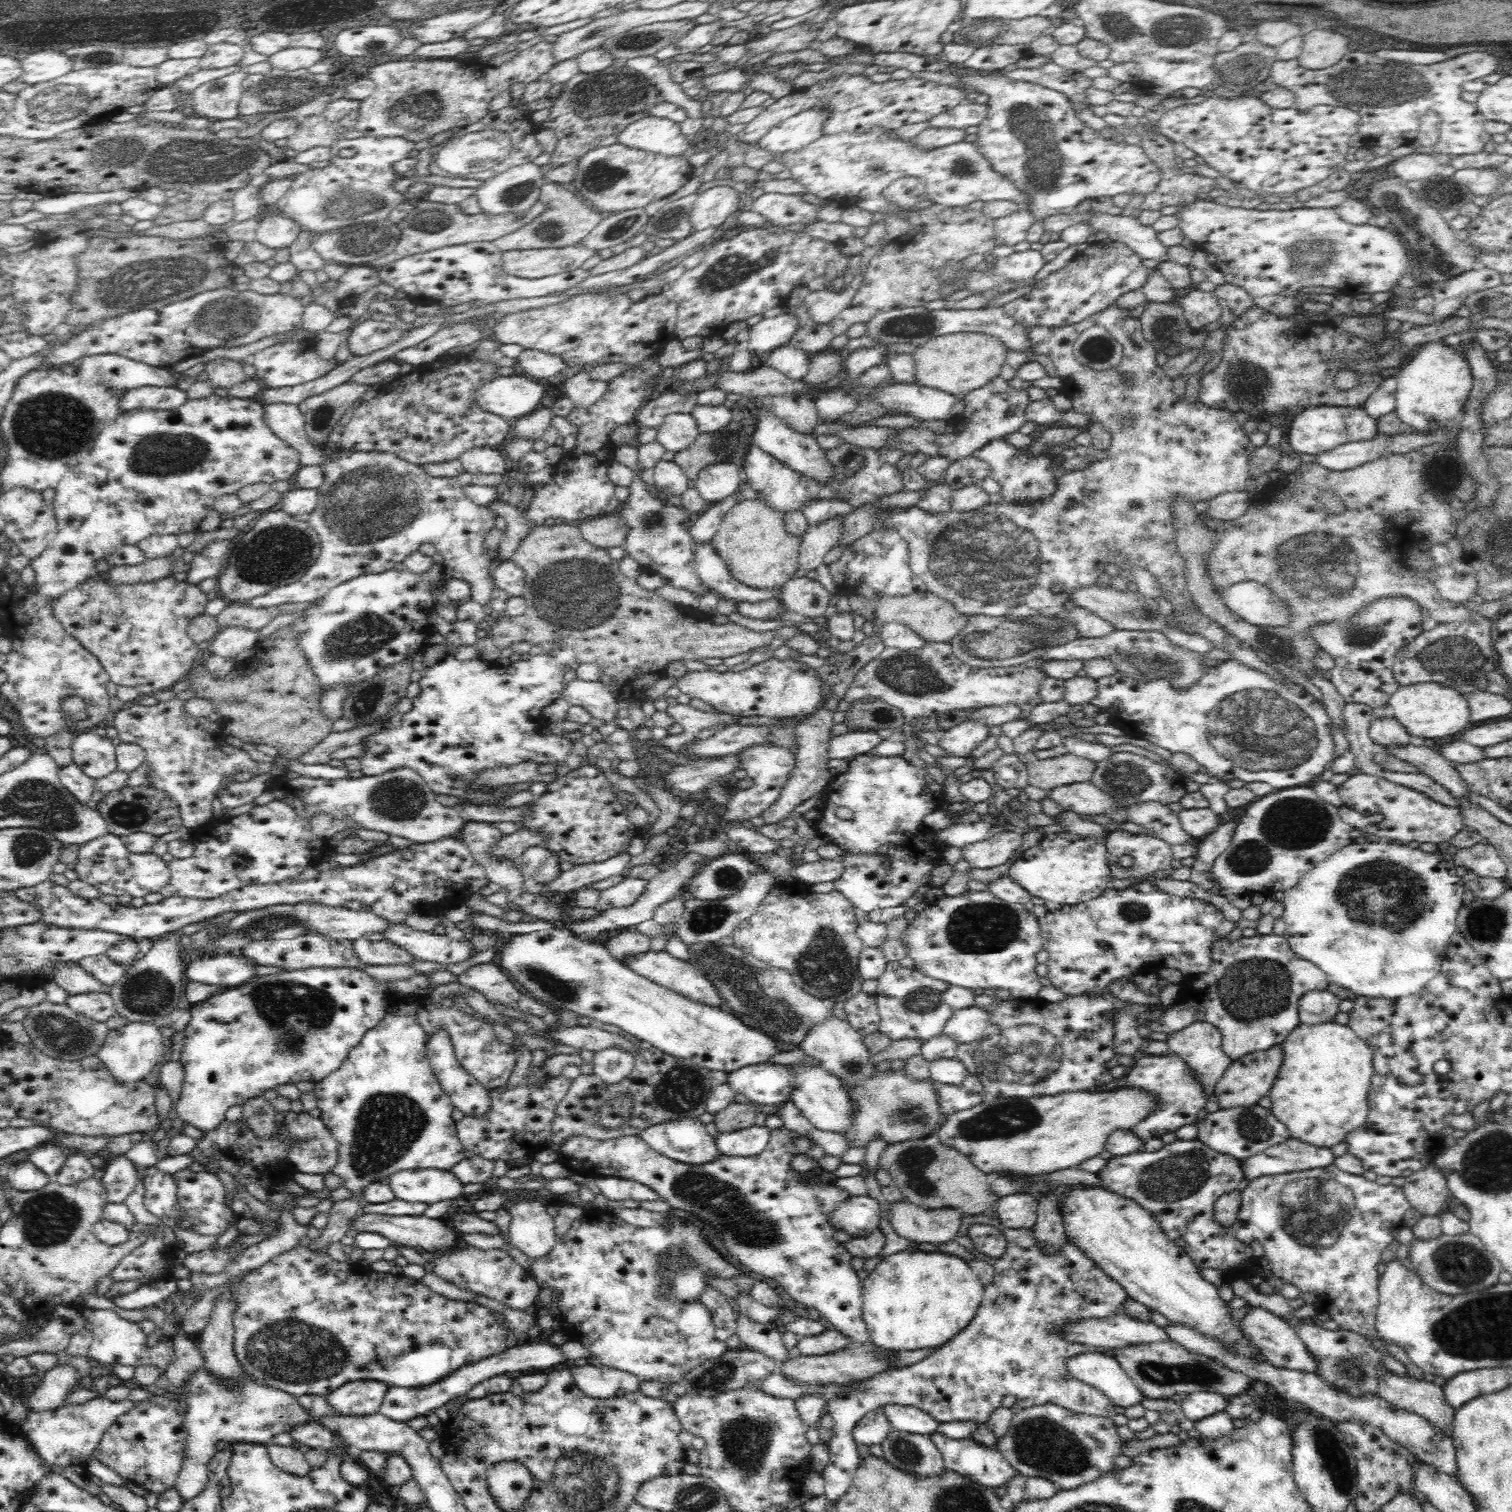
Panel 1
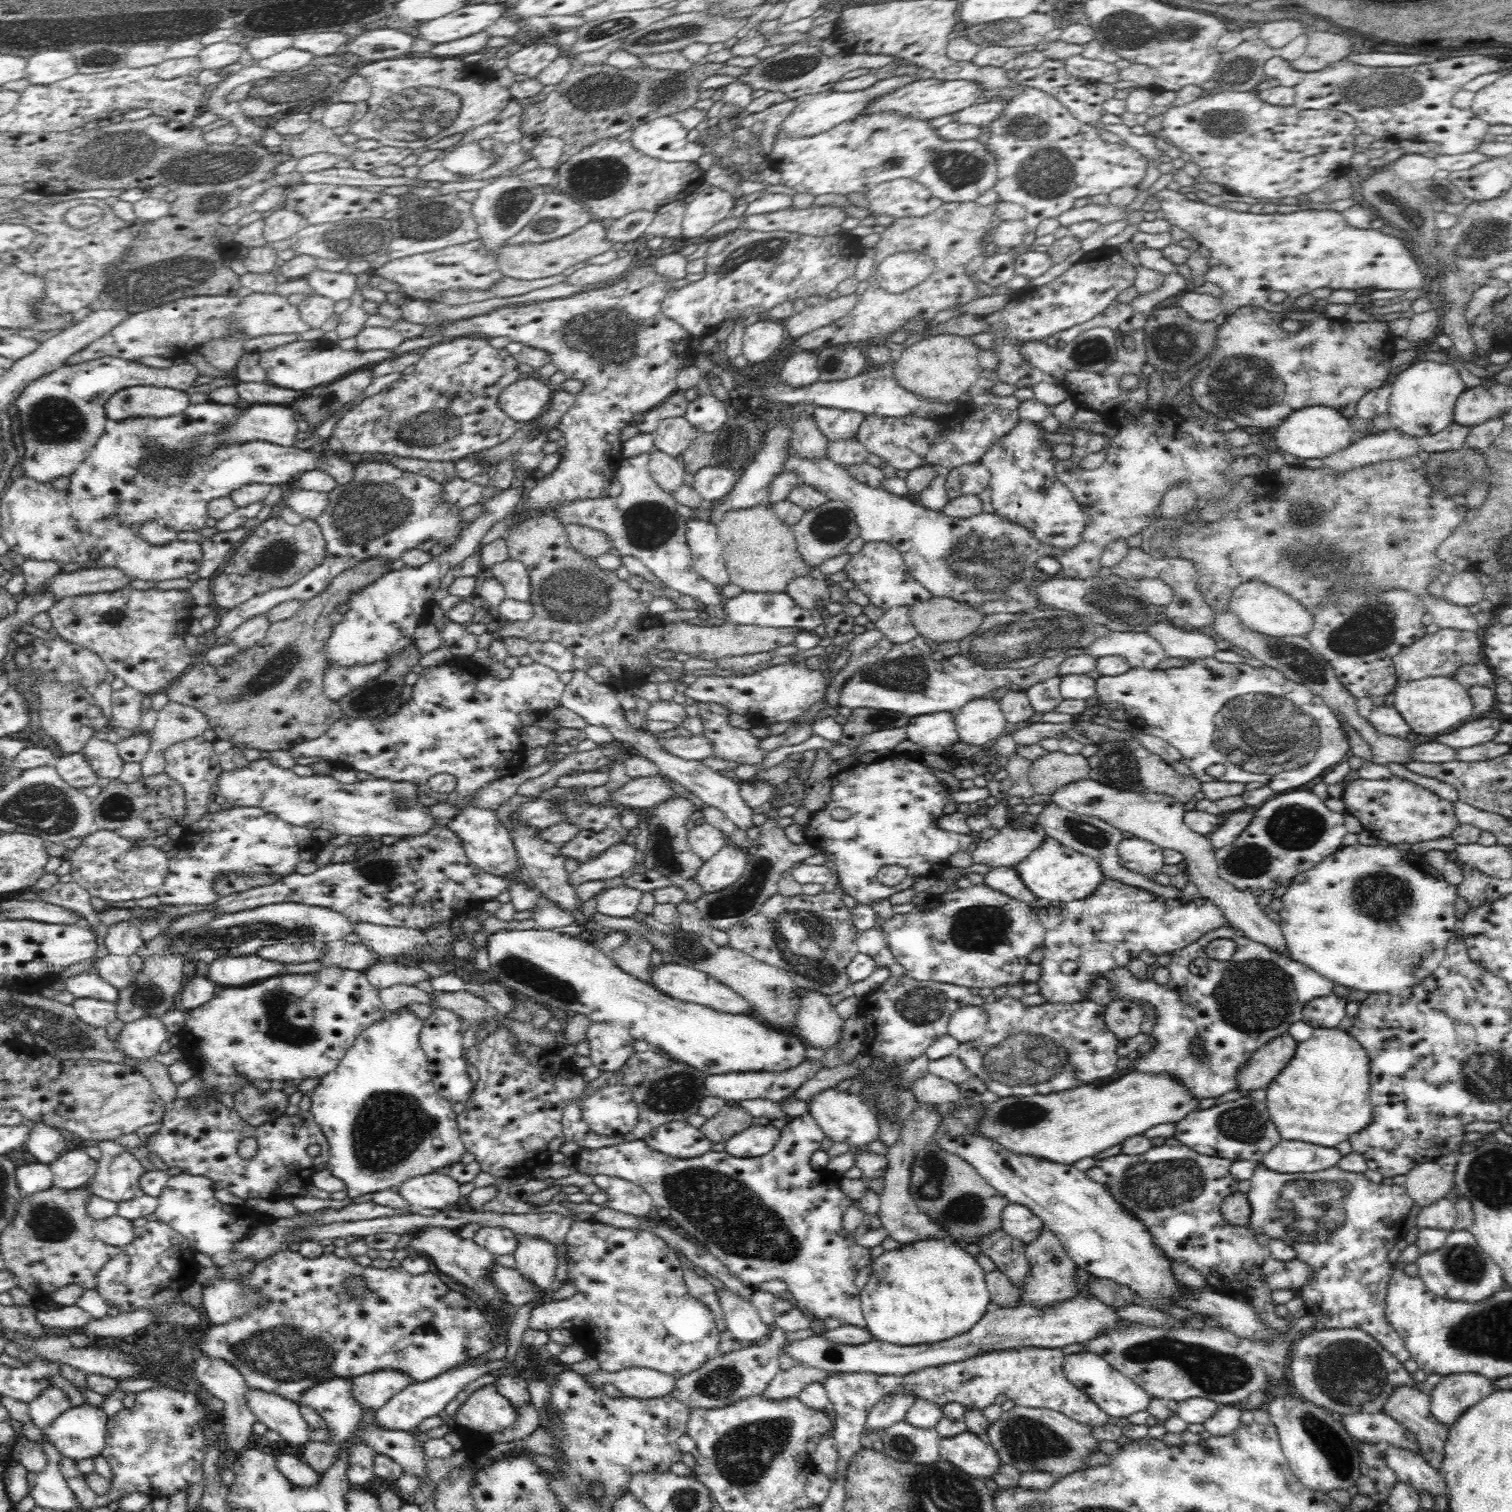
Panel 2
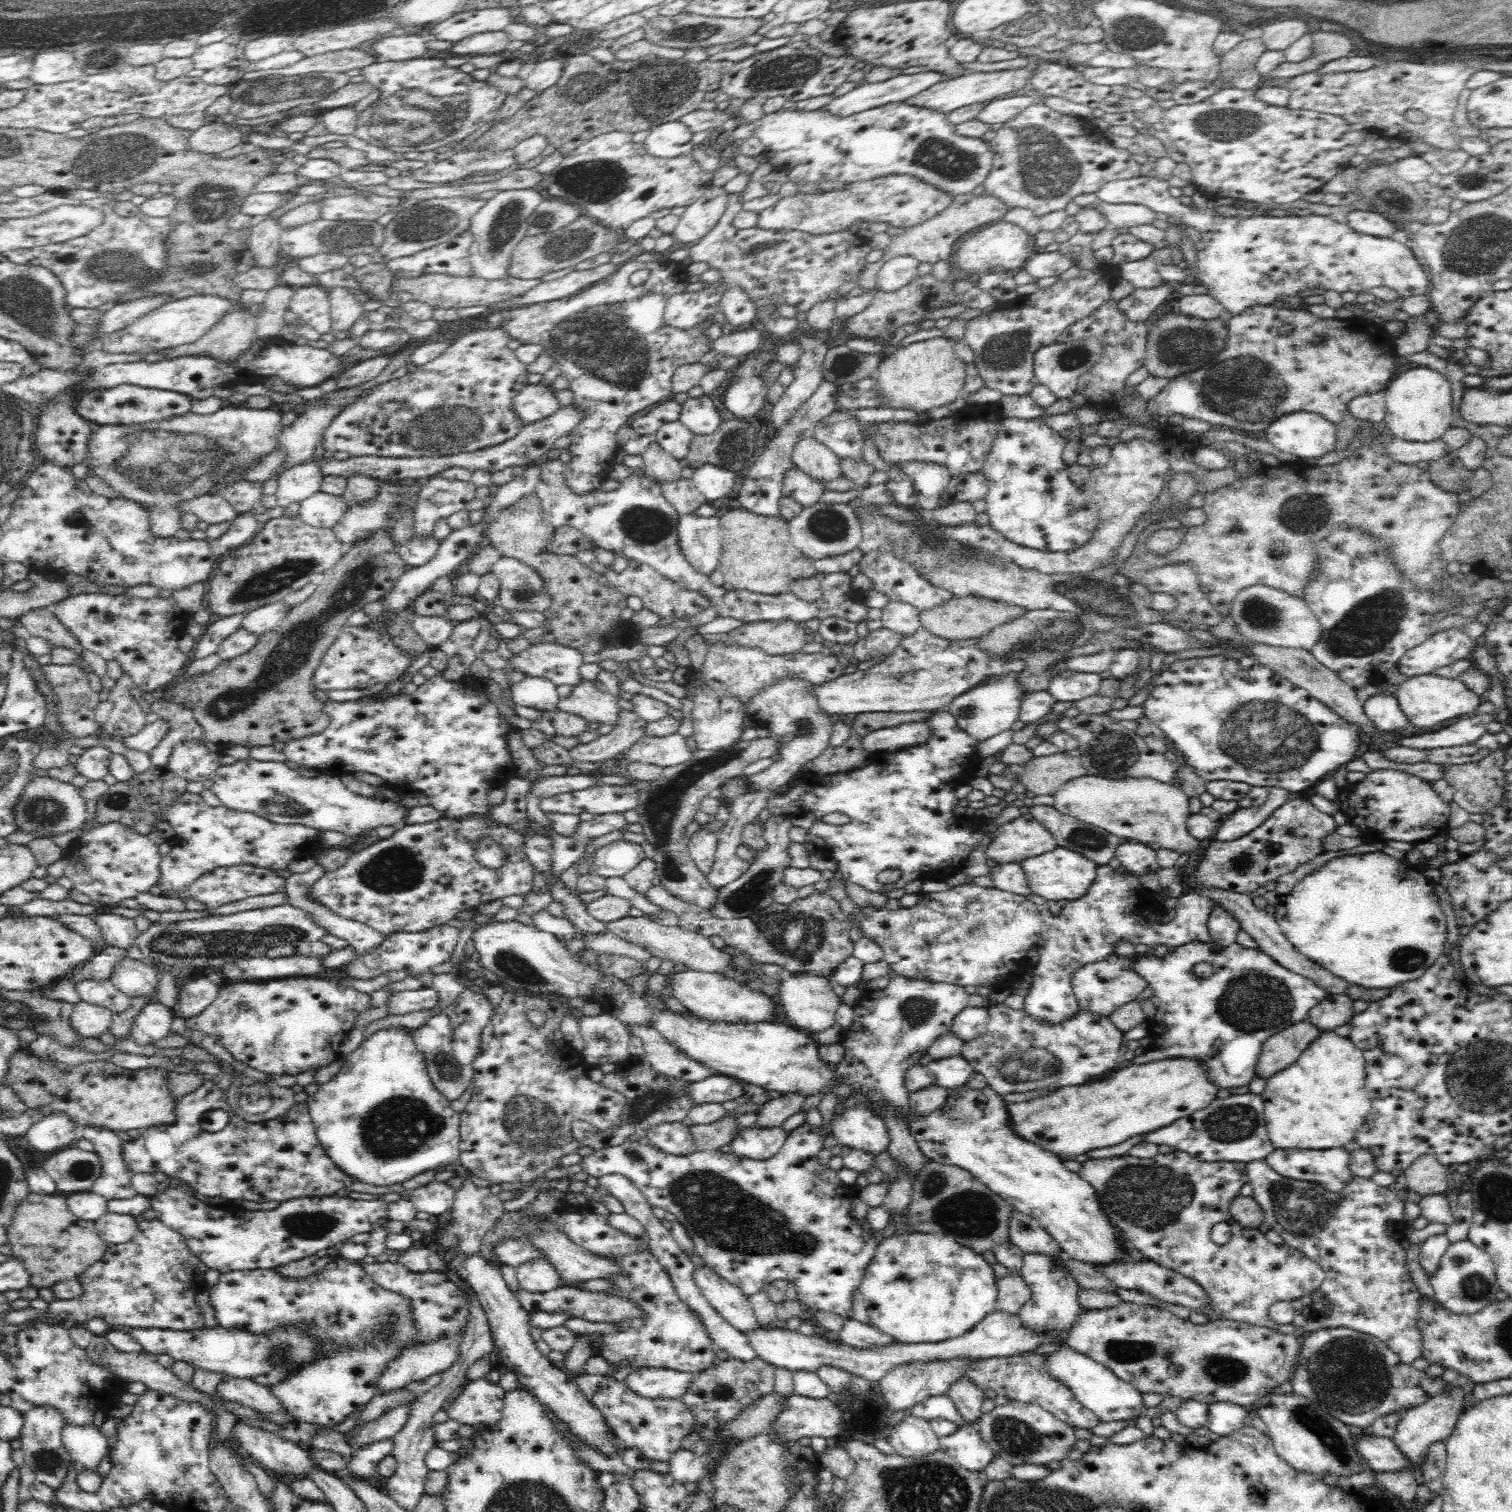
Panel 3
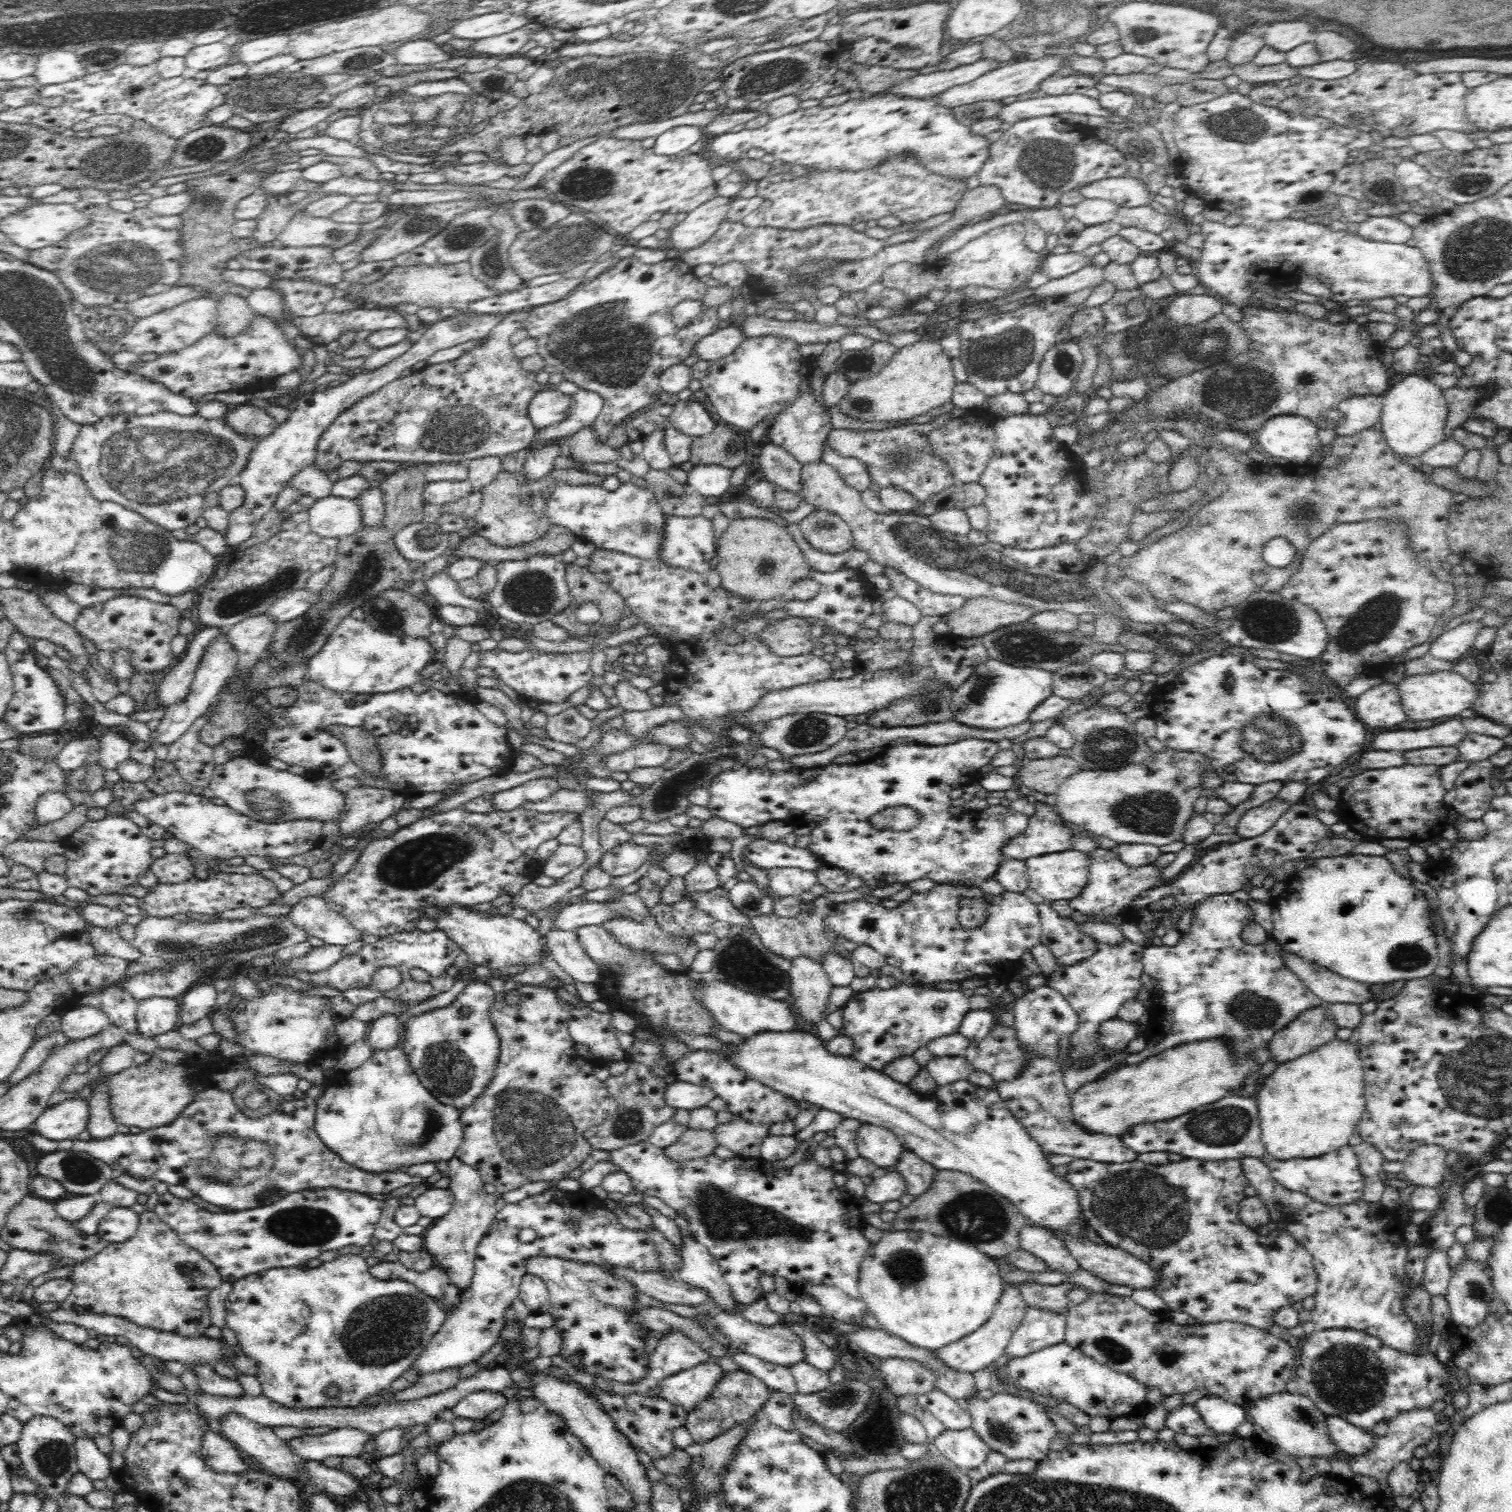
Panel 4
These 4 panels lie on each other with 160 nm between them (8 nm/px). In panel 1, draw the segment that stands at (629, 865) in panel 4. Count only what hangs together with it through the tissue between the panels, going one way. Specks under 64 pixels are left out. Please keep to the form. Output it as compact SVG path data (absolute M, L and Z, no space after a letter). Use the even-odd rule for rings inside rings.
M626 851L602 862L575 865L568 871L562 871L552 882L539 887L544 890L544 893L574 891L600 882L600 880L621 875L624 868L628 866L631 857L631 854Z

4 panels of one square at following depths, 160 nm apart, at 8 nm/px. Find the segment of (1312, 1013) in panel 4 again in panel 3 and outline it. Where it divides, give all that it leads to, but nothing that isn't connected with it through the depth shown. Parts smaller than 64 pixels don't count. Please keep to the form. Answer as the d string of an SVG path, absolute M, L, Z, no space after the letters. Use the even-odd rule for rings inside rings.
M1305 1019L1279 1034L1268 1037L1262 1043L1261 1054L1255 1074L1260 1078L1270 1078L1274 1074L1297 1062L1313 1040L1325 1032Z

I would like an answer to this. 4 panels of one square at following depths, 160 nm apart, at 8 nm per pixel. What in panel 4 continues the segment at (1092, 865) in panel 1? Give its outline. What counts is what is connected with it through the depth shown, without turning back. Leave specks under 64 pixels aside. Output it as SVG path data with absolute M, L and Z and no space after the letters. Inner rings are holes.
M1070 849L1059 853L1048 853L1044 856L1033 856L1025 860L1029 888L1045 898L1045 902L1053 900L1072 900L1082 892L1088 882L1090 861L1078 850Z

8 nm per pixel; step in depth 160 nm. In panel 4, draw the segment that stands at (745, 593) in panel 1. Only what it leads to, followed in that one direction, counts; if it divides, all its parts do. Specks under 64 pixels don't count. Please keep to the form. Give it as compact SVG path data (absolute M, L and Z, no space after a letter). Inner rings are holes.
M667 516L663 540L659 549L659 561L667 566L684 568L700 574L706 574L711 568L710 561L717 550L714 548L715 534L711 520L706 520L704 516L696 518L683 518L682 516Z

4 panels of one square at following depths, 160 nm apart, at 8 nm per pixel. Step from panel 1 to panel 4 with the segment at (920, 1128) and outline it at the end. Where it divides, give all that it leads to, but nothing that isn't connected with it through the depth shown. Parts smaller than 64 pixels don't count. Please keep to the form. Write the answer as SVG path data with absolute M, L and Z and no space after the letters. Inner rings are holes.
M798 954L790 962L790 1002L804 1020L816 1023L823 1016L833 985L816 959Z

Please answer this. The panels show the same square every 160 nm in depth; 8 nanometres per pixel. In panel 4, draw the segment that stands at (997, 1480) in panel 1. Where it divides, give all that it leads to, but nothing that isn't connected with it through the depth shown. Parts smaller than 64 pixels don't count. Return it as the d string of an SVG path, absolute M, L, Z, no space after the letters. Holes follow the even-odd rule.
M972 1427L959 1431L944 1429L932 1444L943 1457L963 1470L978 1469L991 1451Z

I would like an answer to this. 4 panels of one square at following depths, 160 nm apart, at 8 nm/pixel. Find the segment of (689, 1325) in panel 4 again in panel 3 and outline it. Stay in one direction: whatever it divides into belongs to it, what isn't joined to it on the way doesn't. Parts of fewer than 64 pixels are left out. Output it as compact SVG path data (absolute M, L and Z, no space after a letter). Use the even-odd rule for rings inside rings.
M559 1286L550 1292L544 1294L532 1294L520 1289L517 1299L524 1310L529 1313L544 1311L550 1314L566 1313L568 1318L580 1317L592 1322L617 1322L621 1323L627 1320L634 1320L638 1317L645 1317L645 1312L633 1302L620 1298L614 1293L592 1292L586 1289L578 1290L572 1287Z

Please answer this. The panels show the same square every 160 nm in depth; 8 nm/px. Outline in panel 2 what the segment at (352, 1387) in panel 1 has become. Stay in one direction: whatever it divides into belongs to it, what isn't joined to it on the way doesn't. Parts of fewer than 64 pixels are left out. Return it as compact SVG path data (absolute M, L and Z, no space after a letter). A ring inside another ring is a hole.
M393 1368L374 1370L353 1378L352 1394L363 1410L371 1408L377 1411L395 1394L414 1383L413 1378Z

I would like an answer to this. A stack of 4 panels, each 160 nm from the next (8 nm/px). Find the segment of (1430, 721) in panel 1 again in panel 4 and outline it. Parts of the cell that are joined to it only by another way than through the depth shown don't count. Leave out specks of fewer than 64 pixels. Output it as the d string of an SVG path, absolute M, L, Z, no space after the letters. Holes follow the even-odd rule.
M1453 669L1408 676L1396 685L1399 690L1401 705L1409 720L1459 718L1462 710L1472 706L1472 702L1477 694L1477 686Z

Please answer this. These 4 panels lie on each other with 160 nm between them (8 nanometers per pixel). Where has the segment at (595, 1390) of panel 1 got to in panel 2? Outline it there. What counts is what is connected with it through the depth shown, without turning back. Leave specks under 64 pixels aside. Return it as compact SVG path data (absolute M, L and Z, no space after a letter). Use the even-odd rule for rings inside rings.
M648 1367L625 1368L613 1373L599 1369L587 1374L585 1379L592 1386L600 1387L606 1382L610 1382L624 1396L644 1400L670 1395L675 1389L676 1380L671 1374L652 1370Z

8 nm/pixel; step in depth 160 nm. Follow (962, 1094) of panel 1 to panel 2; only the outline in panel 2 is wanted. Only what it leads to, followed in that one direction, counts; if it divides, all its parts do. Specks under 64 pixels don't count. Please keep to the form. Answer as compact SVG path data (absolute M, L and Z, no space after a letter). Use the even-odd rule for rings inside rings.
M930 1072L924 1074L922 1078L914 1079L907 1089L912 1092L916 1102L937 1104L942 1109L949 1109L950 1106L958 1105L963 1100L954 1083L936 1077Z

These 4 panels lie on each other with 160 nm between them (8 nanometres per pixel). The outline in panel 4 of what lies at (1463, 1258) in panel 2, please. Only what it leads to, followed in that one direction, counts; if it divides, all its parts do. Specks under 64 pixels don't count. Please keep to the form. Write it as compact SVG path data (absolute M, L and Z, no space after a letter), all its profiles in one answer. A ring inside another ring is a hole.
M1464 1256L1464 1262L1460 1264L1460 1270L1452 1273L1448 1290L1445 1294L1451 1312L1451 1327L1473 1329L1480 1326L1488 1314L1490 1314L1488 1304L1490 1304L1495 1297L1491 1277L1484 1274L1483 1267L1480 1264Z

